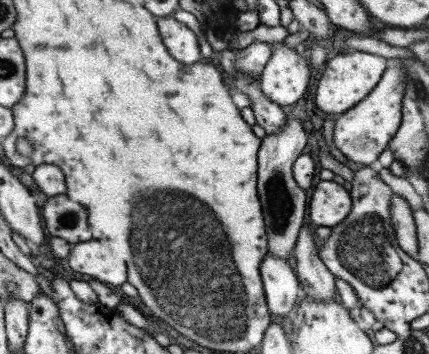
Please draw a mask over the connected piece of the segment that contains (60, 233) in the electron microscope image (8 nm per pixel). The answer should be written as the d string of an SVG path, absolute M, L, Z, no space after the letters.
M66 193L50 197L43 207L45 229L53 237L61 237L72 244L80 244L91 239L91 230L88 224L87 209L79 202L73 200Z

